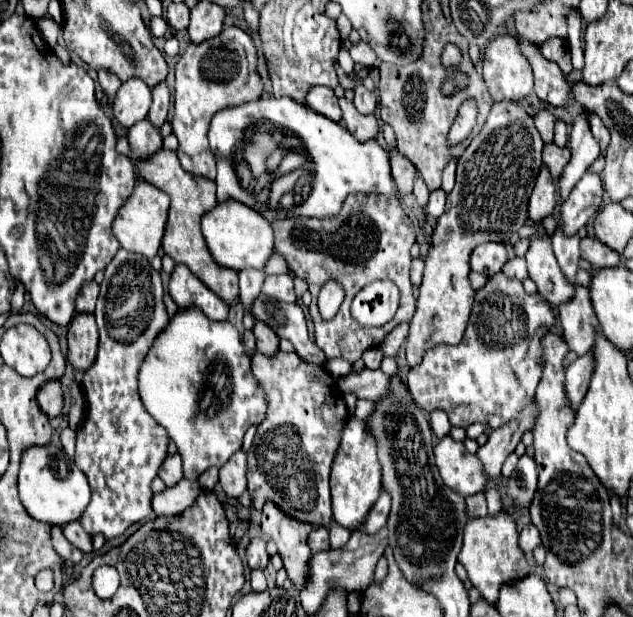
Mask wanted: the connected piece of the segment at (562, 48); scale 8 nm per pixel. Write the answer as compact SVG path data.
M549 38L547 42L543 42L541 46L537 46L537 52L551 62L557 62L559 68L565 72L565 76L571 72L571 52L565 40L561 38Z

